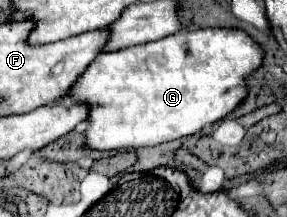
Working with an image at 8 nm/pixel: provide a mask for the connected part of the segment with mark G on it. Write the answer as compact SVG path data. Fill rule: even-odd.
M199 28L181 30L173 36L123 48L117 52L105 52L97 56L97 62L81 76L81 82L67 94L71 102L89 102L91 112L87 118L85 138L87 146L95 150L121 150L157 146L161 142L179 140L201 132L205 126L223 120L231 114L249 92L247 78L263 66L265 50L243 30L237 28Z

